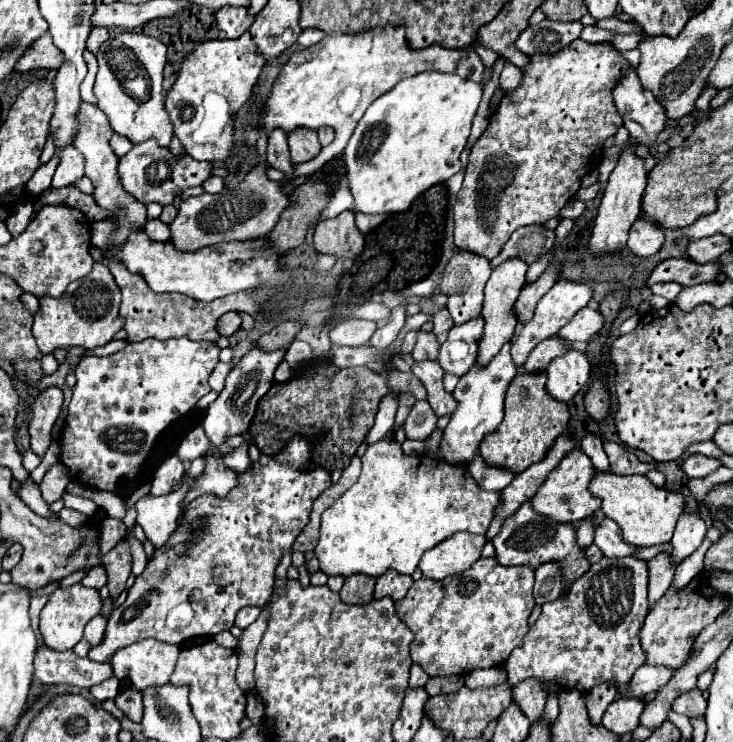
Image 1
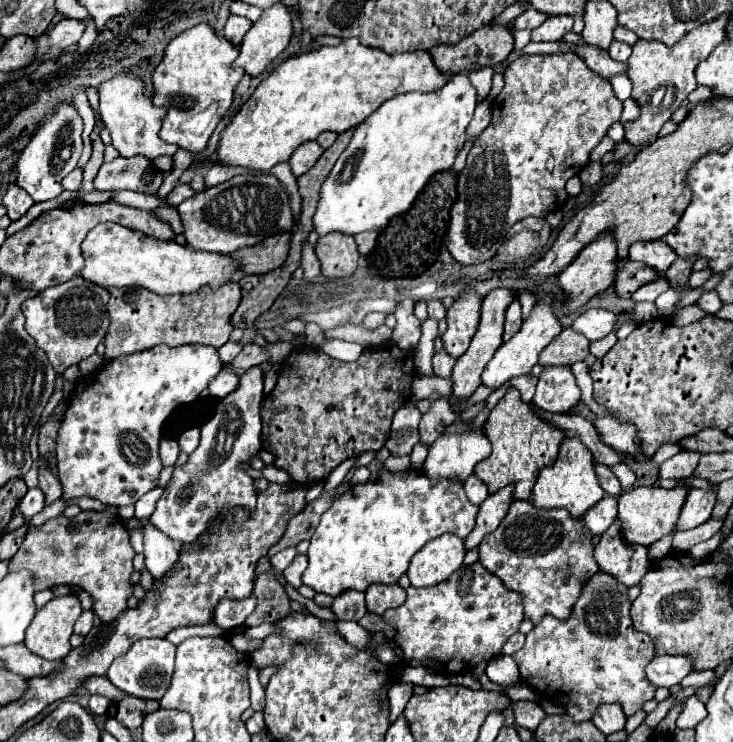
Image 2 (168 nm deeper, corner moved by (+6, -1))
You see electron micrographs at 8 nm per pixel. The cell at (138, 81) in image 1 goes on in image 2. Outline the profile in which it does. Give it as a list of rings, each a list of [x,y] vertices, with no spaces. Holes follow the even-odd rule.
[[[127,69],[117,73],[115,77],[107,79],[99,87],[99,99],[101,99],[101,119],[105,127],[111,133],[113,147],[123,155],[123,157],[137,157],[143,155],[147,159],[155,159],[159,155],[173,155],[179,147],[169,145],[159,139],[159,129],[161,129],[161,119],[165,117],[165,109],[157,109],[147,95],[143,95],[143,83],[137,77],[131,77]]]

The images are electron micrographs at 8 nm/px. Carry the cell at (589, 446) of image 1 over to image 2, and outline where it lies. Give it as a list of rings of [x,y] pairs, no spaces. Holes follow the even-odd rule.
[[[595,465],[595,471],[597,471],[599,483],[601,483],[601,487],[605,489],[607,495],[615,495],[615,497],[619,497],[619,495],[623,493],[619,479],[611,473],[609,467],[605,467],[605,465]]]

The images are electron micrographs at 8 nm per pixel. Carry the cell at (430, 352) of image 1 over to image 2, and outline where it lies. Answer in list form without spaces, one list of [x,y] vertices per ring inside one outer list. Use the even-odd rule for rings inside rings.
[[[439,351],[433,355],[433,371],[437,377],[443,377],[443,379],[449,379],[451,377],[451,371],[453,371],[453,365],[455,365],[455,359],[449,357],[445,351]]]

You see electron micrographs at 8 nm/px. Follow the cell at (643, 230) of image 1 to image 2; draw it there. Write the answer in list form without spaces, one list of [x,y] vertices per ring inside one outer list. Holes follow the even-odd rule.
[[[661,239],[661,241],[633,243],[633,247],[629,249],[629,259],[639,261],[663,275],[677,259],[677,255],[673,255],[673,251],[669,251],[669,247],[665,247],[665,241]]]

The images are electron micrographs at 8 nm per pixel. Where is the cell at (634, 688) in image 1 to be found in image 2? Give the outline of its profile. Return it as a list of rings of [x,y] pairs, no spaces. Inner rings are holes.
[[[661,655],[649,663],[647,679],[655,687],[673,687],[693,671],[693,657],[687,655]]]

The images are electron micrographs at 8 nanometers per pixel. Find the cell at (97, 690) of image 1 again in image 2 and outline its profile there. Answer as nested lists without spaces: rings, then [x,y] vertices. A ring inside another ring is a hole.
[[[91,695],[89,697],[89,711],[93,715],[105,715],[107,707],[109,707],[109,701],[105,697],[101,697],[101,695]]]

